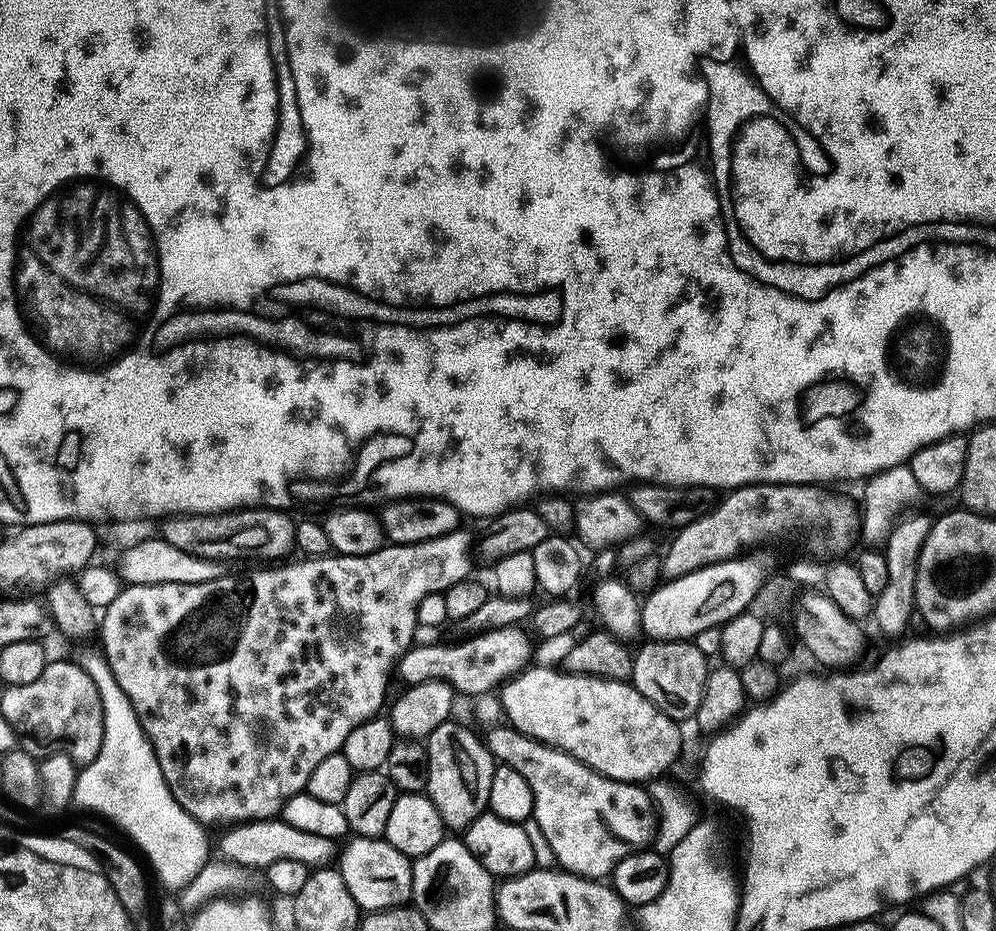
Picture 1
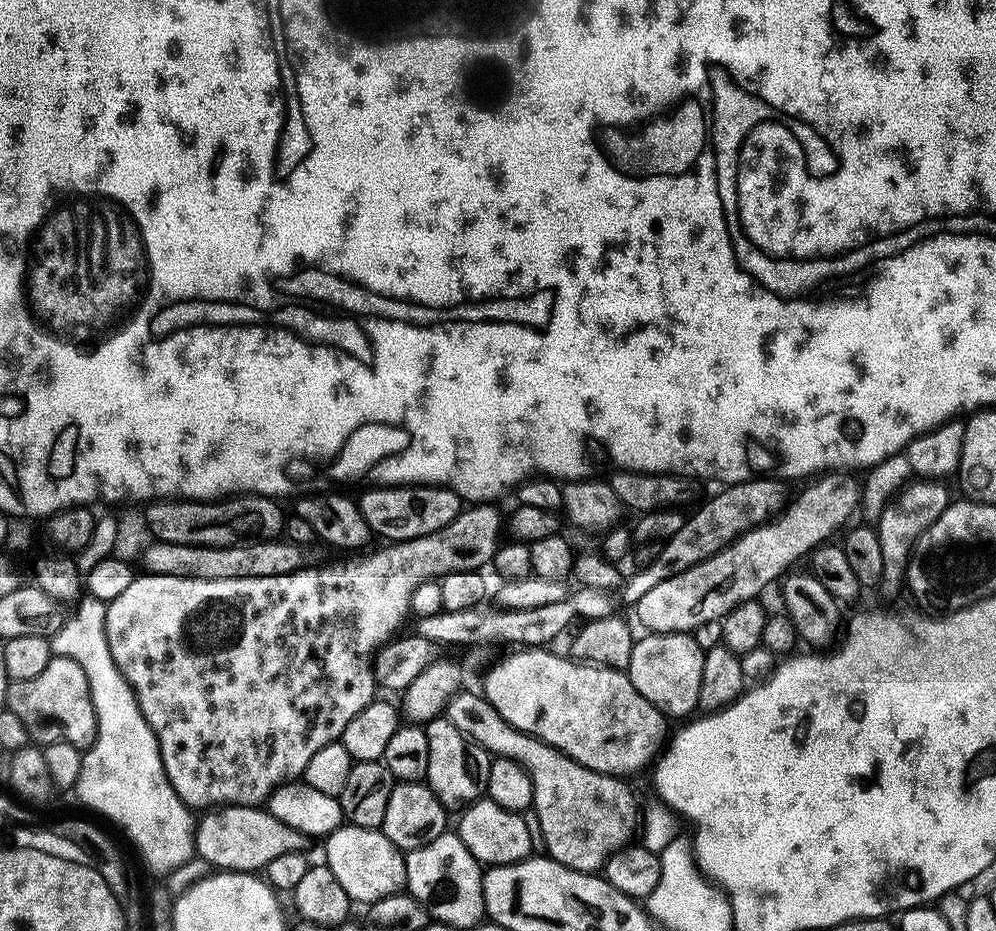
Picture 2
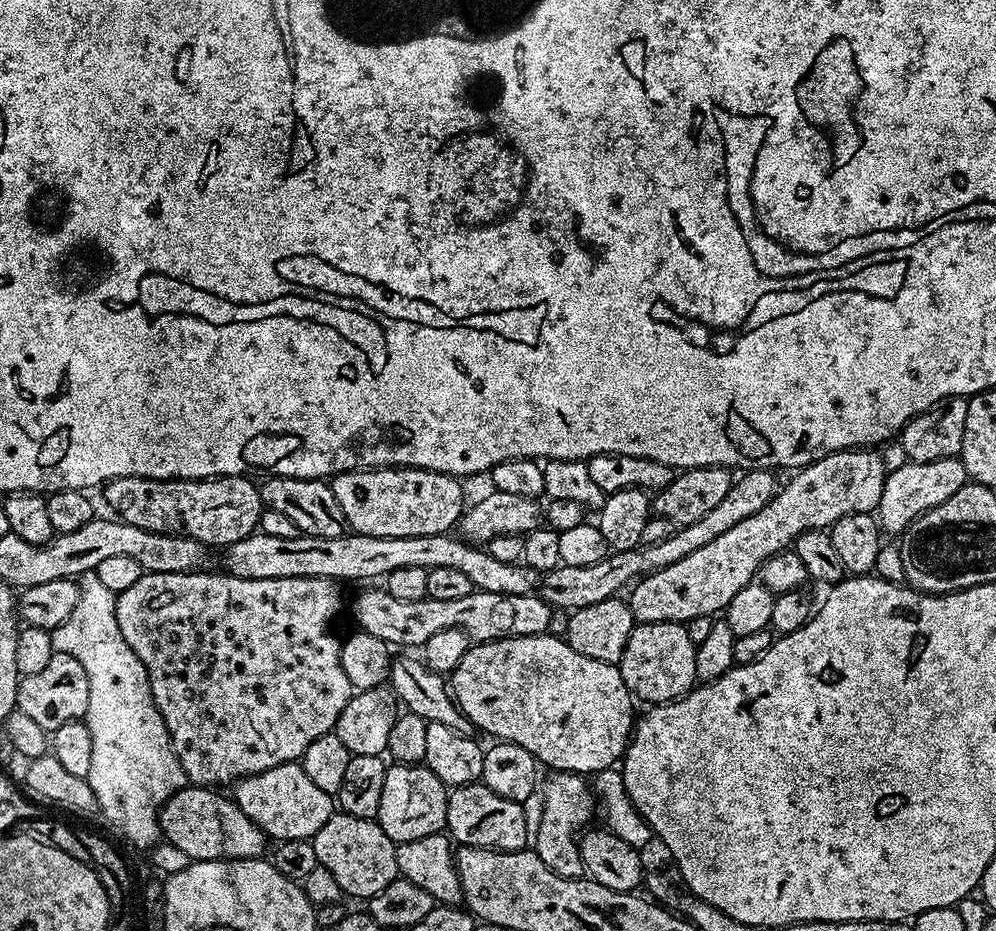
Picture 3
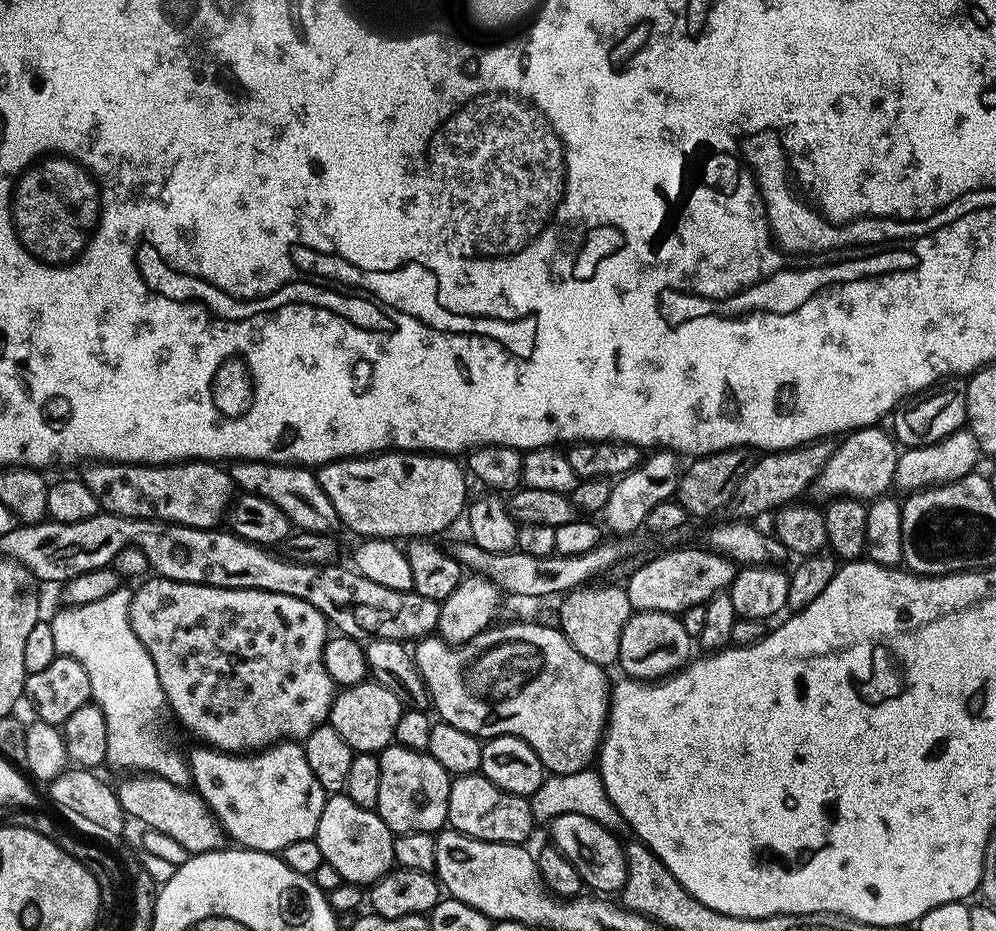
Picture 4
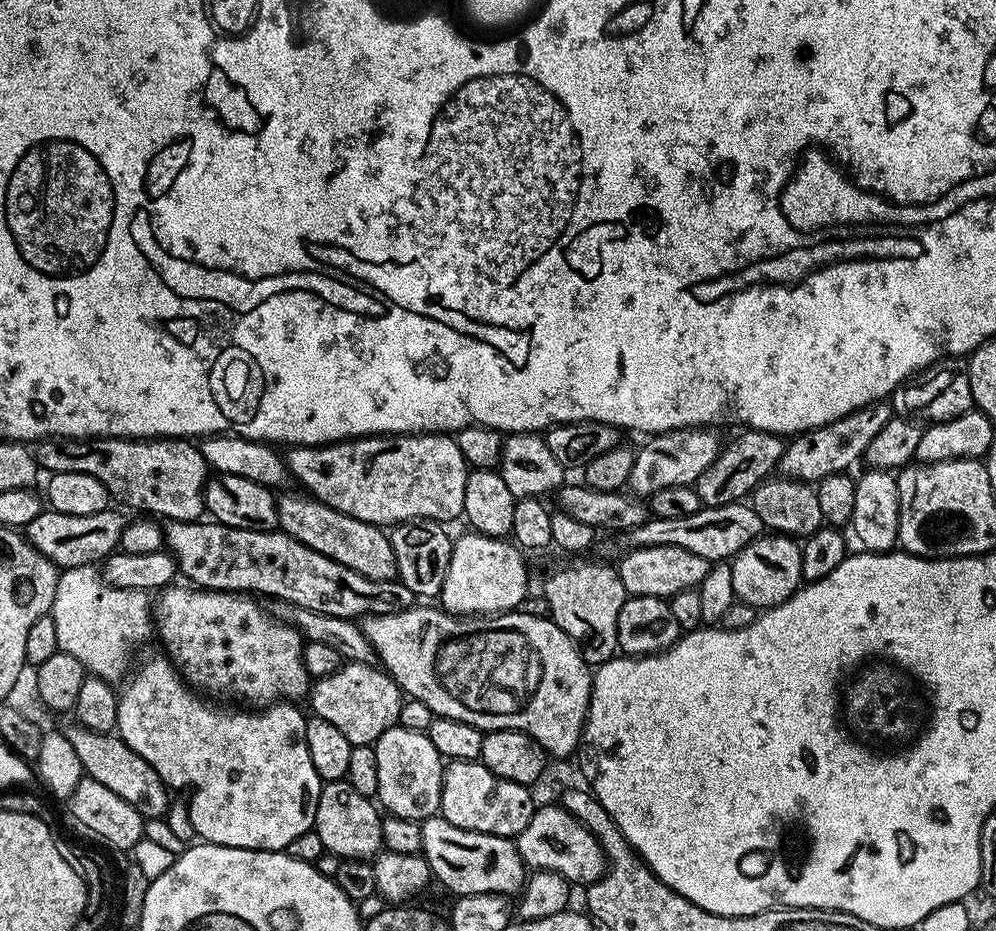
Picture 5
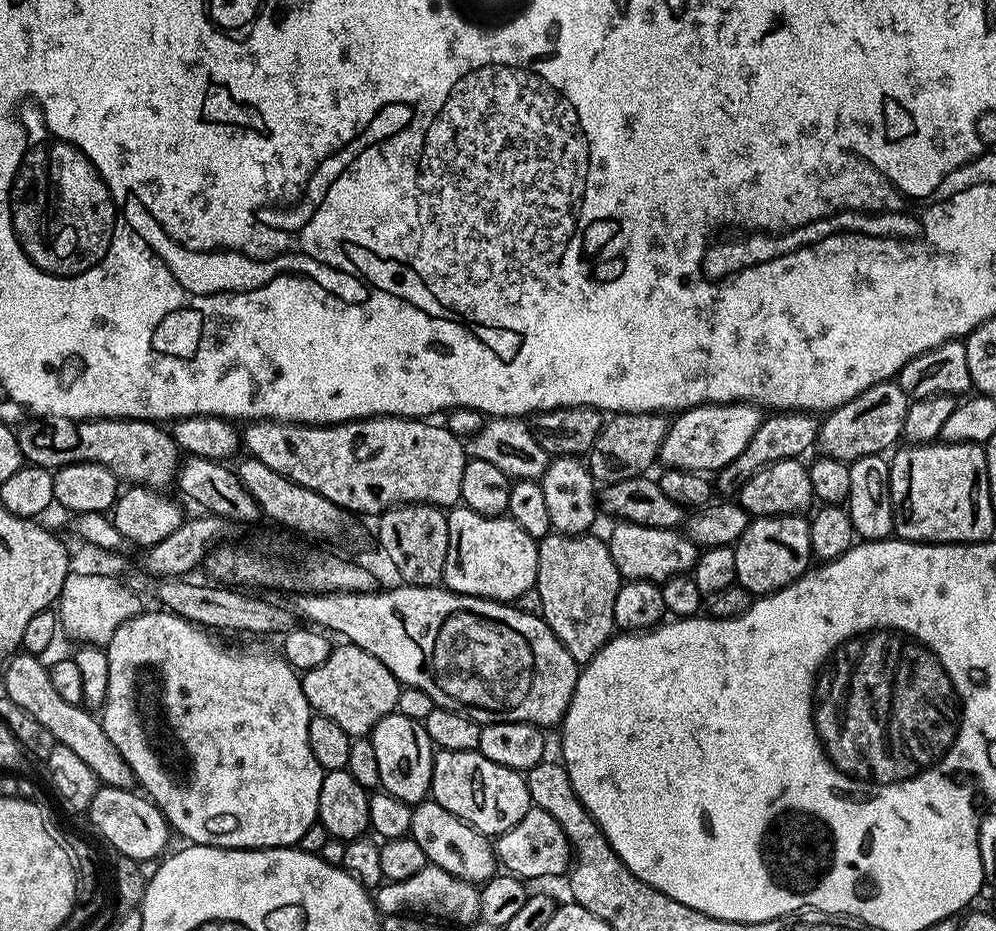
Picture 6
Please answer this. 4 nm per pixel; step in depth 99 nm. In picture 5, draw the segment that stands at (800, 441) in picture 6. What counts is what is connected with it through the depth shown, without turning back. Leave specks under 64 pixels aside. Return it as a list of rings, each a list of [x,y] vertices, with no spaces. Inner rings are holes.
[[[744,428],[732,441],[725,443],[718,458],[706,466],[701,476],[697,478],[694,489],[701,505],[706,508],[739,504],[745,498],[751,497],[752,492],[762,481],[769,479],[777,471],[780,459],[786,447],[785,437],[773,432],[763,432],[753,428]]]

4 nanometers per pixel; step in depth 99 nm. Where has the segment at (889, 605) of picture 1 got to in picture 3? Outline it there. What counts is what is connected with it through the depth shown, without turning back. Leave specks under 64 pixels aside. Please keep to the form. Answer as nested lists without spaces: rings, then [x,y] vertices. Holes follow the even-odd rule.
[[[959,456],[938,458],[938,462],[909,462],[898,466],[898,470],[888,472],[882,488],[881,501],[874,515],[885,533],[903,534],[919,516],[929,512],[934,506],[942,506],[946,498],[958,494],[964,484],[969,483],[968,471]]]

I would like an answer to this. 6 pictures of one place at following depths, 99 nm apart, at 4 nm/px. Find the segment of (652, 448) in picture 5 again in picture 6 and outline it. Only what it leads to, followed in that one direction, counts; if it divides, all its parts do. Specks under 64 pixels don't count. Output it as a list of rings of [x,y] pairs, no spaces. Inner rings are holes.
[[[737,402],[735,404],[699,404],[697,408],[686,408],[671,421],[666,438],[660,447],[659,463],[665,469],[681,469],[688,472],[701,474],[716,474],[725,468],[746,446],[750,446],[750,440],[758,430],[762,414],[761,409],[752,402]]]

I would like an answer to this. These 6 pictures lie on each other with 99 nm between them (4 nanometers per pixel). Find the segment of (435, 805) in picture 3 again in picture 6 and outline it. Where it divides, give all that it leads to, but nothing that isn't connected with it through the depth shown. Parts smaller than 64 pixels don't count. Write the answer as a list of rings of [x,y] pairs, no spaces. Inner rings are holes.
[[[394,711],[382,718],[378,726],[374,726],[370,739],[374,746],[374,755],[378,757],[380,788],[413,806],[429,799],[434,770],[434,745],[430,734],[426,734],[423,723]]]

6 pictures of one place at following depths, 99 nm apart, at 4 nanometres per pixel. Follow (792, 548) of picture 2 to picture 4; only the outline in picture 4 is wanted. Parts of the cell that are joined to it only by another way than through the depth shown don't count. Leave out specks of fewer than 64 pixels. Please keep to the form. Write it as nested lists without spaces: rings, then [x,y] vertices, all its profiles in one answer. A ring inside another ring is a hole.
[[[872,425],[859,428],[843,437],[844,442],[838,444],[827,460],[826,466],[809,485],[809,495],[817,501],[826,502],[837,496],[854,497],[856,499],[873,500],[883,497],[895,483],[894,471],[900,457],[900,446],[895,437],[885,428]],[[703,546],[676,548],[634,569],[626,583],[626,591],[635,611],[682,614],[688,608],[707,604],[717,592],[725,591],[731,585],[733,575],[734,564],[727,556],[710,552]]]

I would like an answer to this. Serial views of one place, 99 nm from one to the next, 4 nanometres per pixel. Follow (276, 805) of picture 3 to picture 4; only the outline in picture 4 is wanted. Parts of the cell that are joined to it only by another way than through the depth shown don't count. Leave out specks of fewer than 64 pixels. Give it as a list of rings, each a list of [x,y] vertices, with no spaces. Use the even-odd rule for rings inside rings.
[[[281,742],[274,744],[270,748],[265,748],[259,752],[251,754],[233,754],[231,752],[218,752],[214,748],[207,746],[196,746],[192,753],[187,753],[186,759],[188,768],[192,772],[192,784],[195,791],[199,792],[200,797],[208,803],[208,808],[220,821],[221,828],[229,837],[232,836],[237,845],[242,848],[253,848],[256,852],[275,852],[279,854],[283,848],[290,846],[290,842],[298,842],[299,840],[310,840],[316,835],[316,827],[318,826],[318,818],[324,809],[326,793],[324,787],[318,782],[318,778],[314,778],[314,770],[310,770],[310,762],[306,762],[306,754],[304,753],[304,745],[300,742]]]

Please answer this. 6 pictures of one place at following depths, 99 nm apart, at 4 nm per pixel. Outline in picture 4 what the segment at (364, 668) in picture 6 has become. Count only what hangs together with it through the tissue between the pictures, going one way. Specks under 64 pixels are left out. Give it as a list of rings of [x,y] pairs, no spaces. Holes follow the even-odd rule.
[[[375,682],[349,684],[337,691],[327,723],[334,730],[338,730],[338,734],[342,734],[342,742],[346,742],[346,746],[350,746],[353,753],[378,754],[395,741],[398,718],[405,710],[401,697],[394,695],[386,686]]]

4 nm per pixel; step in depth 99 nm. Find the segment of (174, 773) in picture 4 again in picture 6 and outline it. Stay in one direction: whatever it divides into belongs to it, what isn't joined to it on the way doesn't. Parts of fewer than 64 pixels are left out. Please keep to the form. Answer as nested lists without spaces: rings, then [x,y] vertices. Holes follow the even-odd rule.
[[[69,571],[66,582],[60,591],[58,601],[58,624],[72,640],[80,640],[81,645],[94,644],[106,646],[114,638],[118,626],[130,618],[140,615],[141,597],[128,588],[123,579],[115,580],[112,576],[103,576],[100,572]]]

